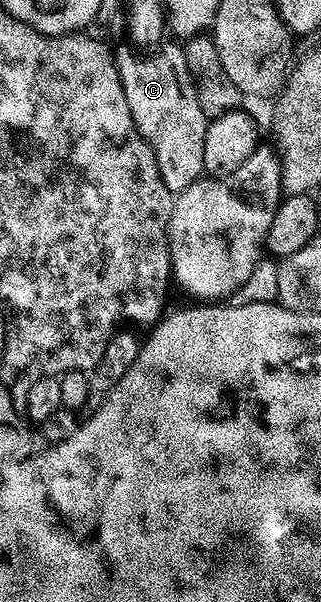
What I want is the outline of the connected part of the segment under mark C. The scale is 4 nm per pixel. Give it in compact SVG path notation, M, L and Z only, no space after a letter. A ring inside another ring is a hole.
M170 46L167 50L159 49L152 58L137 58L135 51L118 50L116 61L120 80L124 84L124 96L128 96L128 112L132 112L132 120L140 132L140 136L152 148L156 156L156 164L160 172L160 180L169 188L170 193L177 196L197 182L204 174L204 140L208 119L200 108L200 100L196 96L194 78L186 63L183 47Z

